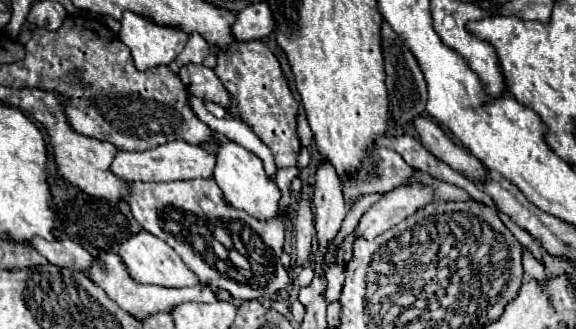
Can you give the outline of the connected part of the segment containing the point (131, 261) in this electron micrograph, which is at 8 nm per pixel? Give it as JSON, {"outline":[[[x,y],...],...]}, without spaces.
{"outline":[[[146,230],[126,238],[120,244],[118,254],[120,254],[128,274],[140,284],[156,284],[156,286],[166,286],[166,288],[184,288],[184,286],[200,284],[196,274],[182,262],[182,258],[166,242],[162,242],[160,238],[156,238],[154,234],[150,234]]]}

